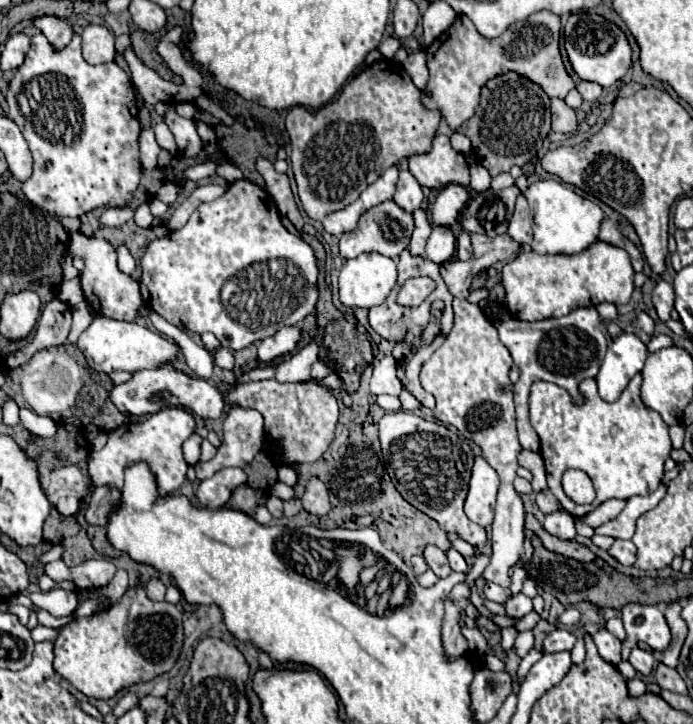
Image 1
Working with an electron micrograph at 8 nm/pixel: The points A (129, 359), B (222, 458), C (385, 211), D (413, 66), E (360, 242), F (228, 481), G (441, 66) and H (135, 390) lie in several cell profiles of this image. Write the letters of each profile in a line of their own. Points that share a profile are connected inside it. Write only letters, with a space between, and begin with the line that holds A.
A
B
C E
D
F
G
H

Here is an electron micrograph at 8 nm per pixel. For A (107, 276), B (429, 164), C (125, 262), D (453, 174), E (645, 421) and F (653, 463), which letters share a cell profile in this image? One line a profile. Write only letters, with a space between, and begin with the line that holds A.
A
B D
C
E F

